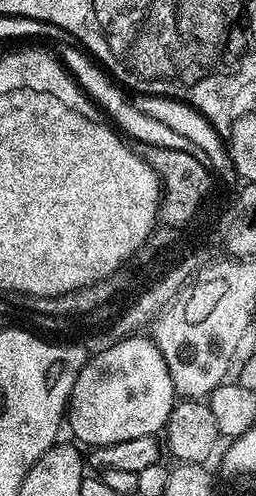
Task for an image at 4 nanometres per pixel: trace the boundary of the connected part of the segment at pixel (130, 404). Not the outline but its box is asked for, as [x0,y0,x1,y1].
[67,334,175,448]

